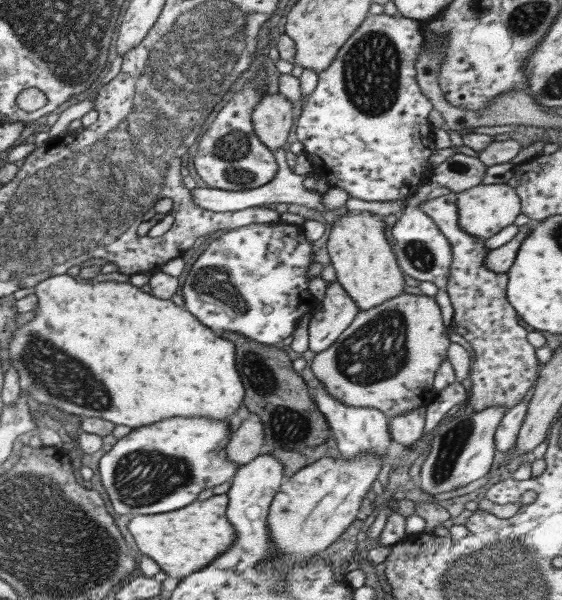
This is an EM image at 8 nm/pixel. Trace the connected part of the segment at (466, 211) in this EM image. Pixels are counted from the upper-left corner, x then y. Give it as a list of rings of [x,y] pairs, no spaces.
[[[507,183],[478,184],[455,193],[459,228],[472,237],[485,240],[499,232],[501,228],[513,224],[515,216],[520,213],[520,200]]]

